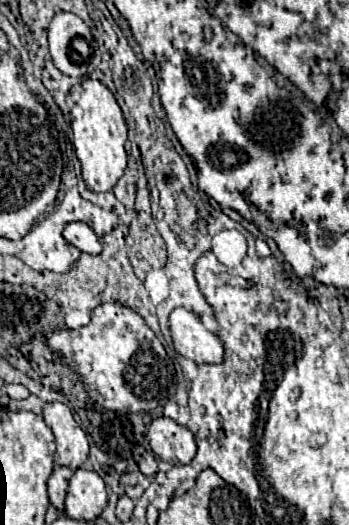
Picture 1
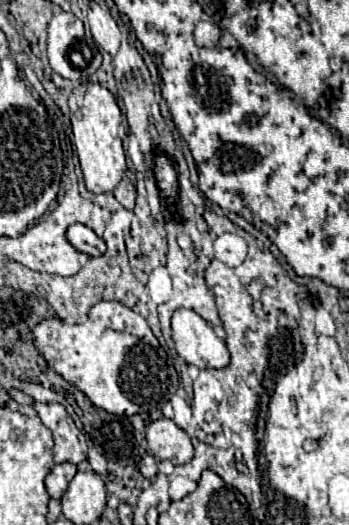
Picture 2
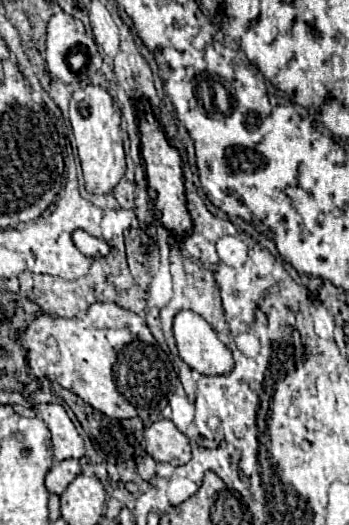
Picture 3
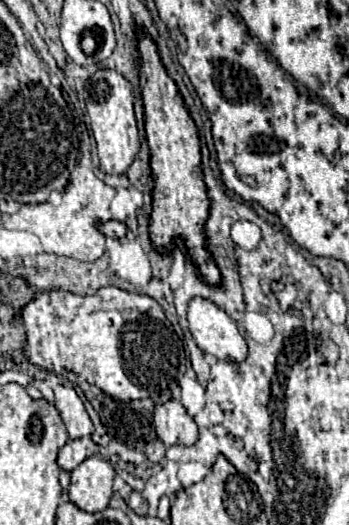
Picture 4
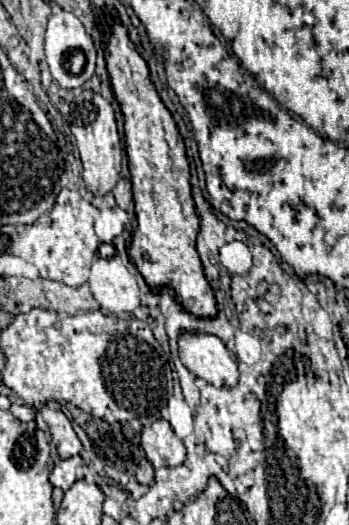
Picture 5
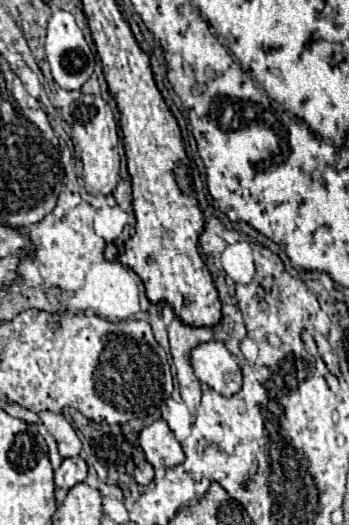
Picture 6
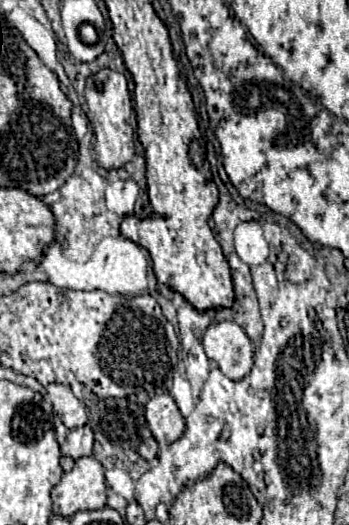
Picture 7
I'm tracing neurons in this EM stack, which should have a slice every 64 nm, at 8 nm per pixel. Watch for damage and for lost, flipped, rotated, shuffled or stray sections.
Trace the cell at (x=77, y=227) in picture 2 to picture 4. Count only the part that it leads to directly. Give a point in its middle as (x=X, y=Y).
(x=117, y=231)

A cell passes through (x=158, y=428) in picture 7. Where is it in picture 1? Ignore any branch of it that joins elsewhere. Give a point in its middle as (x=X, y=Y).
(x=170, y=441)

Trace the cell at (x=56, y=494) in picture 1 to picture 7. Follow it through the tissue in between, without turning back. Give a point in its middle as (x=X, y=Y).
(x=79, y=443)

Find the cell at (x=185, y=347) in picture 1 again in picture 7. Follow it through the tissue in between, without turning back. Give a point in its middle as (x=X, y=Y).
(x=225, y=343)

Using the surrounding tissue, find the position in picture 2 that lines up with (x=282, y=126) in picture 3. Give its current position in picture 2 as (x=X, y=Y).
(x=282, y=126)

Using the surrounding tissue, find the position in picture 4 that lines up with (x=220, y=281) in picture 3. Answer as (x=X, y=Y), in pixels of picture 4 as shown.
(x=233, y=262)

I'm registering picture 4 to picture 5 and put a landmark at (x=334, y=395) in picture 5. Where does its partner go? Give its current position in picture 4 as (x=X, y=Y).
(x=345, y=378)

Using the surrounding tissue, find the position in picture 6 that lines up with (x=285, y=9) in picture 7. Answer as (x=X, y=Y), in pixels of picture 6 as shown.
(x=269, y=33)

